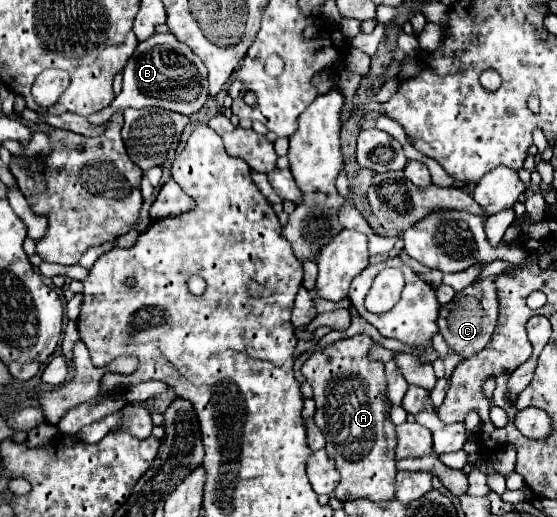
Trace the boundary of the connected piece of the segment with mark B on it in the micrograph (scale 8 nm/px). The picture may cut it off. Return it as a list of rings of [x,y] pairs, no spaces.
[[[153,34],[137,44],[133,56],[125,64],[121,94],[105,110],[95,112],[87,119],[95,125],[103,124],[110,120],[111,114],[127,108],[165,108],[189,116],[203,108],[207,96],[207,68],[199,56],[173,34]]]

